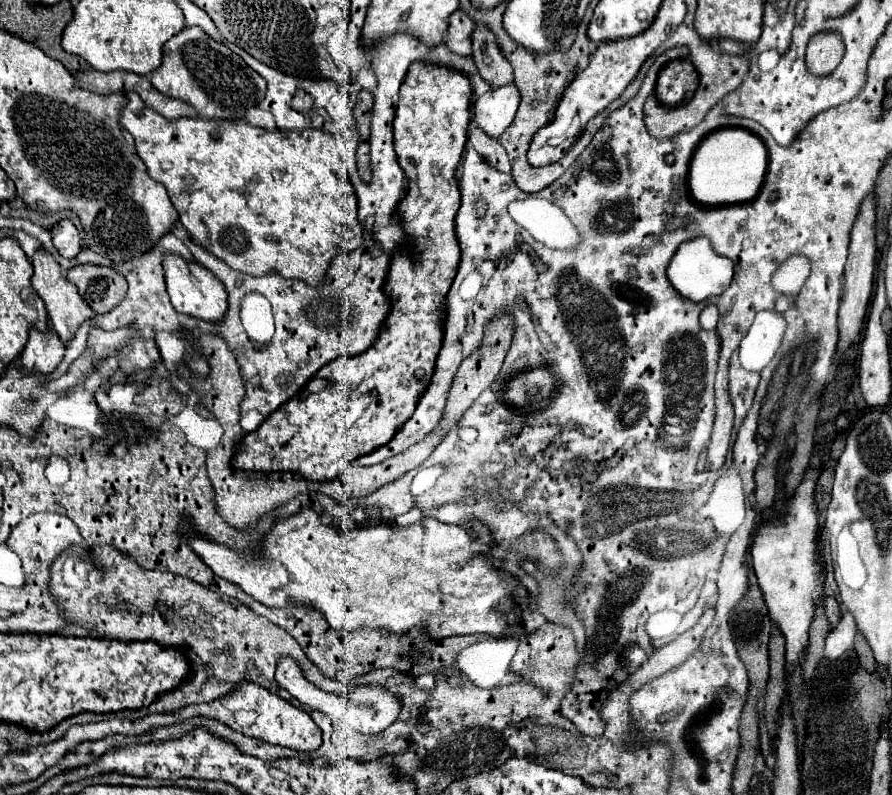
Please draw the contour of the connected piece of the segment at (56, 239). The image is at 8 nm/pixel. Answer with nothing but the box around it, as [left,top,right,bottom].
[51,219,81,259]

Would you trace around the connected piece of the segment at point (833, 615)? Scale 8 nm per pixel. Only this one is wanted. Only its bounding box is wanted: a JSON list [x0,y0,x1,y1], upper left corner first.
[825,597,841,631]

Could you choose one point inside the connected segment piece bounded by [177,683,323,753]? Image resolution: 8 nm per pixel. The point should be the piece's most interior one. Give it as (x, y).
(252, 710)

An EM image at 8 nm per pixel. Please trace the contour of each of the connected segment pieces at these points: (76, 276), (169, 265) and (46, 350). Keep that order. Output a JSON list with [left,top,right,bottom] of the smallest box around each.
[[67,265,127,315],[165,255,229,323],[21,327,65,375]]

